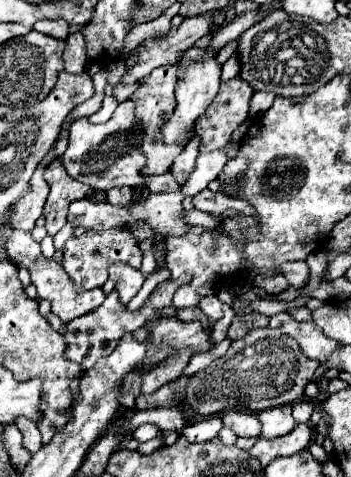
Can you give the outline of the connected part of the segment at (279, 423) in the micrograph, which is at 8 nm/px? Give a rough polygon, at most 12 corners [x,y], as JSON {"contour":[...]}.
{"contour":[[274,407],[258,415],[262,439],[288,435],[296,421],[292,407]]}

